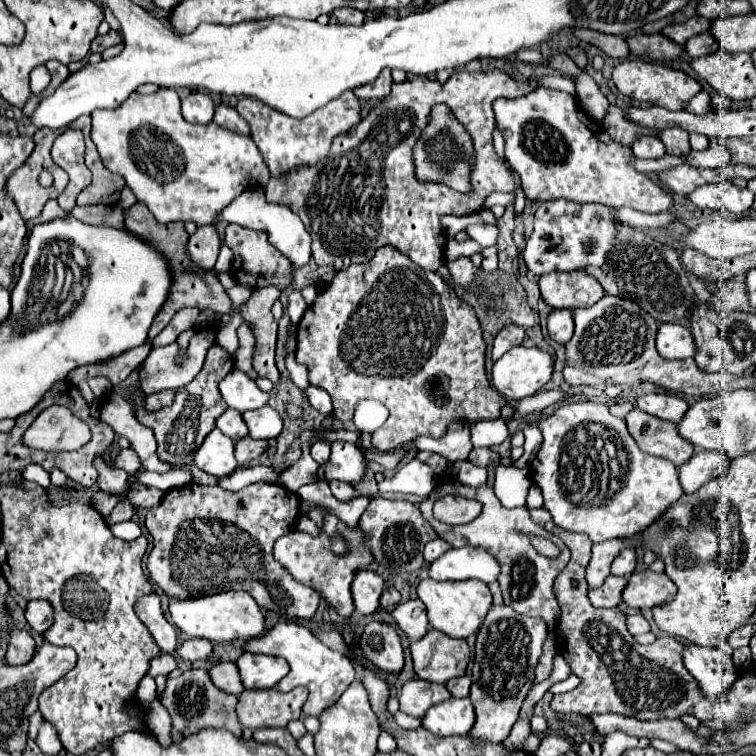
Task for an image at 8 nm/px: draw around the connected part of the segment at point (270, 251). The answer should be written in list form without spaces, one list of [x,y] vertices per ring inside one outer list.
[[[231,223],[227,229],[225,229],[225,245],[229,245],[233,249],[233,263],[231,263],[231,271],[233,273],[239,273],[239,275],[233,275],[235,281],[239,285],[247,285],[247,289],[255,291],[259,287],[267,287],[267,285],[273,285],[277,289],[287,289],[291,283],[293,283],[293,267],[291,267],[291,261],[279,253],[269,241],[267,241],[267,235],[261,231],[253,231],[253,229],[245,229],[241,225],[235,225]]]

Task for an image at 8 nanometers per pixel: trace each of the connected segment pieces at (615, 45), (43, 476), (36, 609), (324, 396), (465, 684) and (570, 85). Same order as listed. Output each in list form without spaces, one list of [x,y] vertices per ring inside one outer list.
[[[571,29],[575,33],[577,39],[595,45],[597,49],[601,49],[605,55],[613,57],[613,59],[627,59],[629,57],[629,45],[623,37],[617,35],[607,35],[607,33],[595,33],[589,29]]]
[[[27,467],[25,471],[23,471],[23,477],[27,479],[27,481],[35,481],[35,483],[39,483],[41,487],[49,487],[51,485],[51,481],[49,481],[49,473],[43,469],[43,467]]]
[[[29,601],[25,619],[29,621],[31,629],[37,633],[45,633],[53,625],[53,607],[49,601]]]
[[[309,385],[309,387],[304,390],[304,393],[307,395],[307,399],[309,399],[311,407],[313,407],[313,409],[317,409],[319,413],[329,415],[329,413],[333,411],[333,407],[331,407],[331,397],[329,397],[329,393],[327,393],[327,391],[323,391],[323,389],[315,387],[315,385]]]
[[[467,675],[463,677],[457,677],[457,679],[451,679],[445,683],[445,687],[449,689],[449,693],[453,697],[469,697],[469,687],[471,687],[471,679]]]
[[[560,74],[538,78],[537,82],[541,87],[550,87],[552,89],[565,91],[572,96],[576,93],[575,84],[573,80]]]

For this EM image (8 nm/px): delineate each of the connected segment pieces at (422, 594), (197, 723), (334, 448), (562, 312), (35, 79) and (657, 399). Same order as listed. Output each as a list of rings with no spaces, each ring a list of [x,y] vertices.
[[[423,579],[417,585],[417,595],[427,607],[429,623],[447,633],[449,637],[467,639],[469,635],[477,633],[483,625],[483,619],[491,607],[491,591],[489,585],[479,579],[467,579],[467,581],[435,581],[435,579]]]
[[[189,669],[189,671],[183,671],[183,675],[177,679],[167,679],[167,687],[161,693],[161,703],[169,711],[171,721],[173,721],[173,727],[171,727],[173,743],[179,743],[185,737],[193,735],[195,731],[205,729],[205,727],[221,727],[221,729],[231,731],[235,737],[243,735],[243,727],[235,713],[237,695],[215,689],[215,685],[211,683],[205,669]]]
[[[335,441],[331,444],[329,461],[319,467],[317,475],[323,481],[337,479],[337,481],[347,481],[347,483],[355,485],[365,475],[363,453],[357,449],[355,443]]]
[[[553,309],[547,317],[547,329],[553,341],[565,345],[573,337],[573,313],[569,309]]]
[[[43,65],[37,67],[37,69],[31,73],[31,91],[33,91],[33,93],[41,93],[41,91],[49,85],[49,81],[51,81],[49,71],[47,71]]]
[[[649,393],[649,395],[641,395],[637,399],[637,407],[653,417],[677,423],[679,419],[683,419],[685,411],[689,409],[687,401],[677,397],[677,395],[669,395],[669,393]]]

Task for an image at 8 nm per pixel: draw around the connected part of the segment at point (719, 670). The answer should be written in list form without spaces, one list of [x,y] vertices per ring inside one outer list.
[[[687,643],[683,653],[683,663],[687,671],[695,677],[699,689],[709,701],[715,701],[737,681],[737,669],[733,665],[733,659],[721,649]]]

